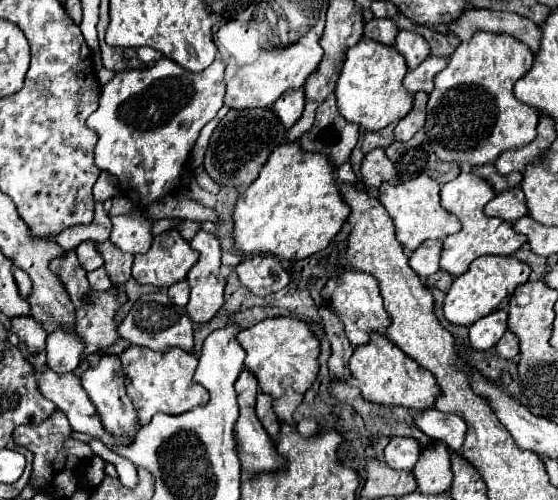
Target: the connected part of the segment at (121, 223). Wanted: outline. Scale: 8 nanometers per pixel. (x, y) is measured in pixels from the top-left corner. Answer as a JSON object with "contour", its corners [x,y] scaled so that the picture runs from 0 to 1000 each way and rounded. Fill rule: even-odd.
{"contour":[[[389,112],[385,124],[364,140],[364,144],[339,144],[332,136],[321,136],[321,128],[306,124],[303,116],[289,116],[278,132],[260,140],[220,140],[203,152],[195,168],[181,176],[177,192],[177,216],[156,236],[156,252],[174,264],[174,288],[170,288],[170,332],[185,344],[195,344],[210,352],[217,380],[238,400],[242,424],[203,432],[203,460],[199,460],[199,484],[213,492],[224,504],[235,508],[256,508],[271,496],[274,468],[274,436],[267,436],[263,416],[289,400],[299,388],[314,388],[324,380],[324,360],[332,352],[332,324],[339,316],[339,304],[357,276],[360,256],[385,236],[392,216],[400,212],[403,196],[403,128]]]}

